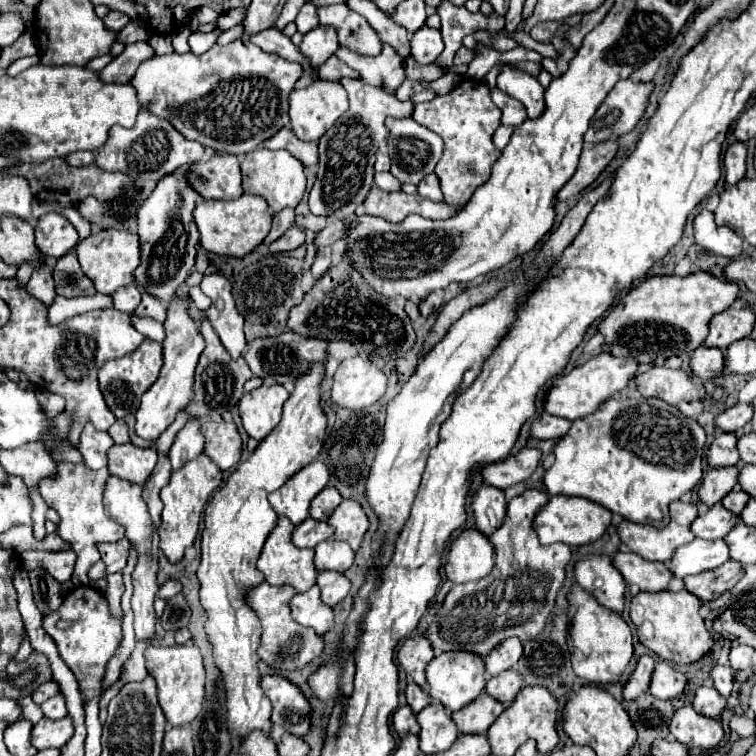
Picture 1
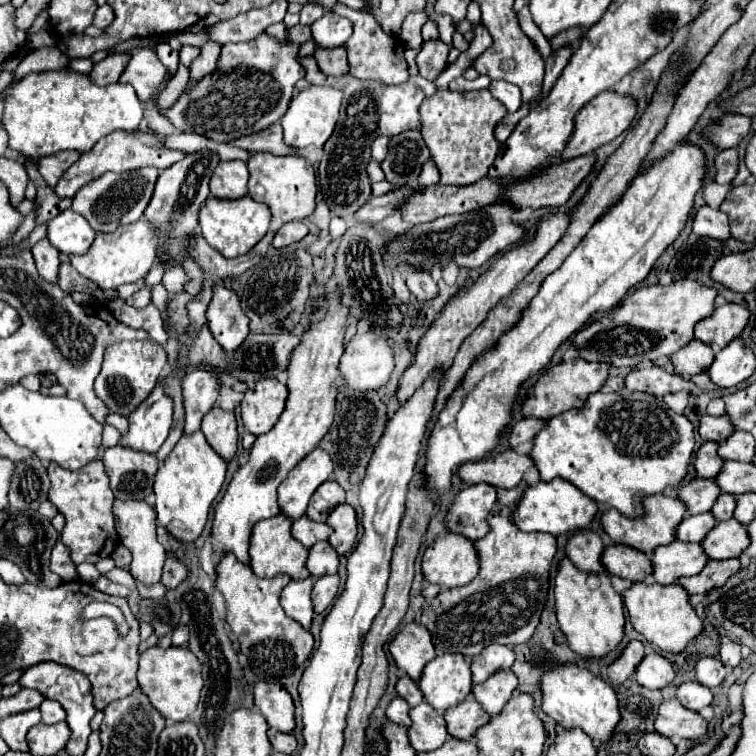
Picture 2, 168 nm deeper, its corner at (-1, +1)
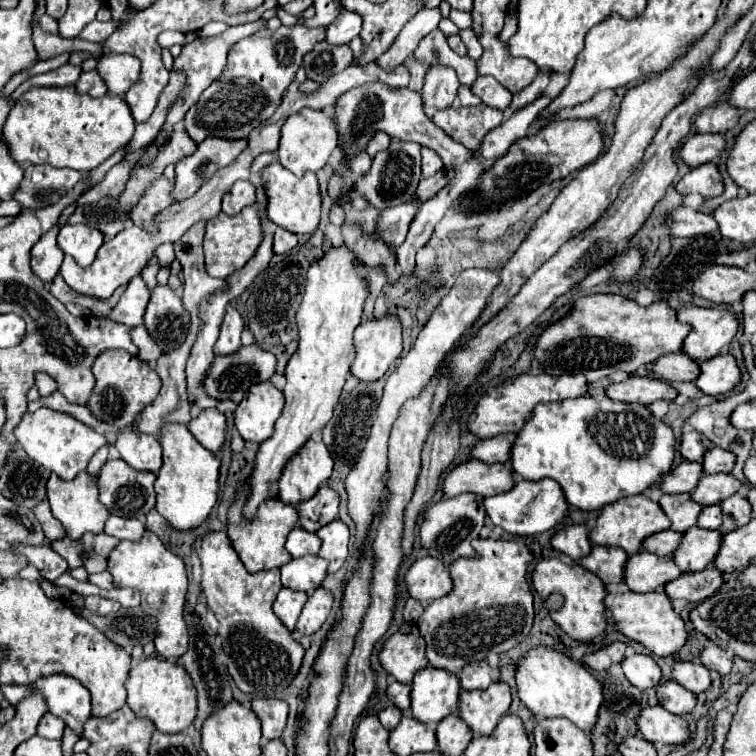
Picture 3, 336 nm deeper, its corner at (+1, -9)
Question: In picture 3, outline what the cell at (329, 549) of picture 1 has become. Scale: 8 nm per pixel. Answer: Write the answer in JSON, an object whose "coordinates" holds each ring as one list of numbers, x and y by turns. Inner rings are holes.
{"coordinates":[[302,556,282,566,282,586,302,592,316,590,326,578,328,562,318,556]]}

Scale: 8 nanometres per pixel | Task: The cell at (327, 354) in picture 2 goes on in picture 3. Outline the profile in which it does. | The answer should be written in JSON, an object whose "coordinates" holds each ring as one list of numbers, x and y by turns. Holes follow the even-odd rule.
{"coordinates":[[330,246,324,256,308,270,306,292,296,312,300,346,286,366,284,386,284,410,274,426,274,434,258,448,256,466,250,476,252,492,244,506,244,514,252,518,266,498,278,494,278,478,284,464,296,454,296,450,316,432,322,430,332,418,334,406,340,398,346,374,350,372,354,358,354,330,362,322,364,302,370,296,368,282,358,276,356,254,346,246]]}

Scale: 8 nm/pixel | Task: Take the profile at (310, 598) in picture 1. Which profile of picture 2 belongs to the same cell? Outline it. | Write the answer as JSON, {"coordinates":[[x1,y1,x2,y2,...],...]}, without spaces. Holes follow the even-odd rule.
{"coordinates":[[312,578,306,580,292,580,280,596,280,604,284,608,284,612,294,618,296,622,300,622,306,630,310,630,312,626,312,618,314,618,314,604,310,598,312,592]]}

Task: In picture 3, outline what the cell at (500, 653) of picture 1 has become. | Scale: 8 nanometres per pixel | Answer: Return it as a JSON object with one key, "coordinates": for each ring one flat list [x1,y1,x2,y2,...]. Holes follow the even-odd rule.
{"coordinates":[[480,660,466,664,458,674,458,680,464,690,486,690,486,686,496,682,498,676,498,668,490,668,486,660]]}

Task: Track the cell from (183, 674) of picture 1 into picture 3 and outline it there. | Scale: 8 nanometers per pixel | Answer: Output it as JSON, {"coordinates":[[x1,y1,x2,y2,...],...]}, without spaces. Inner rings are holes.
{"coordinates":[[146,658,138,662,126,680,126,704,138,718,150,718,158,732,178,734,184,732,196,716,196,690,186,670,168,660]]}

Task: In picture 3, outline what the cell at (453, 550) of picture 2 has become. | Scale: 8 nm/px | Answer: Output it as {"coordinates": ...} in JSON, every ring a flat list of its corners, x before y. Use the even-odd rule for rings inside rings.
{"coordinates":[[432,556,418,558,404,574,404,584,414,600,436,600,452,590,448,568]]}

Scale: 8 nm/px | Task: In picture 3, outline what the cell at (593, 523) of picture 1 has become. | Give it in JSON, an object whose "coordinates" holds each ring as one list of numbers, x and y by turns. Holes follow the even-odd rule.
{"coordinates":[[542,478,540,482,516,480,512,490,506,490,494,496,486,496,484,510,486,510,486,516,494,522,494,526,500,526,502,530,510,534,526,536,526,534,540,534,560,524,568,514,568,504,564,500,564,494,558,482,552,478]]}

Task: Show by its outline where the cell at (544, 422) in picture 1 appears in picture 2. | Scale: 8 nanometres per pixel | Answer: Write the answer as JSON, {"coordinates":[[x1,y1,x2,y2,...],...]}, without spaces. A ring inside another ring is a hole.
{"coordinates":[[524,418,514,424,510,432,510,446,519,454,529,455,533,447,534,436,546,426,546,420]]}

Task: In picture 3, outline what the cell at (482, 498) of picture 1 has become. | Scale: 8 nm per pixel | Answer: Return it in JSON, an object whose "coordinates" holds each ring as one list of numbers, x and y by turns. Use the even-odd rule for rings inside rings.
{"coordinates":[[460,494,454,498,444,498,436,504,430,504,424,514,422,514,422,524,420,524,420,544,422,548,442,560,446,566,450,566,458,558,472,558,476,552,472,550,472,540,478,538,482,526,486,520,486,512,482,506,482,496,476,494]]}

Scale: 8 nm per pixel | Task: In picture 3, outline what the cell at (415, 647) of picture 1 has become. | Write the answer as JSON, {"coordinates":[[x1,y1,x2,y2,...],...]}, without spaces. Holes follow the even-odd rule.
{"coordinates":[[404,624,384,642,378,660,380,666,398,682,412,684,414,674,428,666,424,638,414,624]]}

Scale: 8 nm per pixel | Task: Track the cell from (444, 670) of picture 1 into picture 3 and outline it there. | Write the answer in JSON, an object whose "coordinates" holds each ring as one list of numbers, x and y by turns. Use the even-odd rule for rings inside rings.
{"coordinates":[[426,666,414,676,410,692,410,712,424,724,438,724,456,712,460,682,454,674]]}

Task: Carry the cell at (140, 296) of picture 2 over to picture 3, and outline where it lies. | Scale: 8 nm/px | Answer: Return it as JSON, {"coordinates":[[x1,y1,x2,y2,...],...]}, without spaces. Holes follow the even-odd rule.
{"coordinates":[[138,274,136,278,132,278,132,282,126,288,126,292,122,294,120,302,104,318,126,324,126,326,140,326,148,298,150,298,150,290,146,288,142,276]]}

